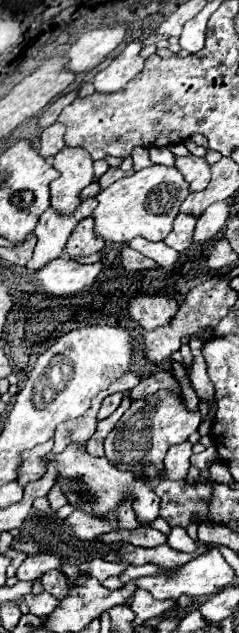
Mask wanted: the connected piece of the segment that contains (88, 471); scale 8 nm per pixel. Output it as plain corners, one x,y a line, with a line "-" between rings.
69,444
61,454
49,452
43,458
47,464
53,462
57,468
57,484
61,486
63,494
67,496
67,502
83,512
95,512
95,516
103,516
107,512
115,512
123,500
129,498
129,494
135,494
133,498
133,510
139,520
139,524
149,526
155,518
159,518
159,496
149,490
139,478
135,478
133,472
121,472
113,468
105,458
95,458
91,456
85,448
79,448
79,444

